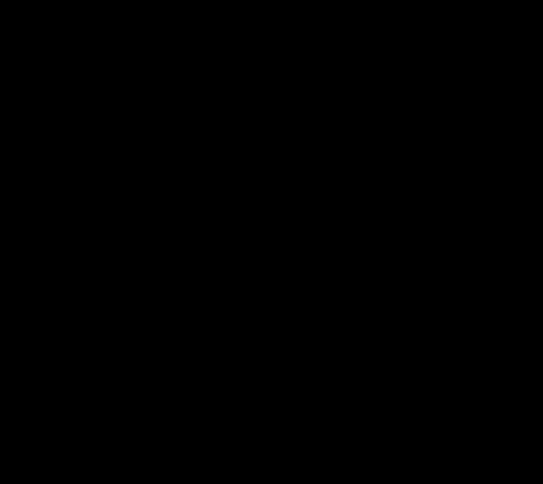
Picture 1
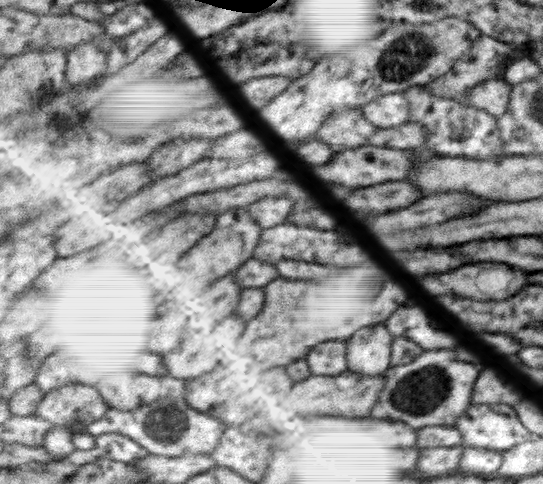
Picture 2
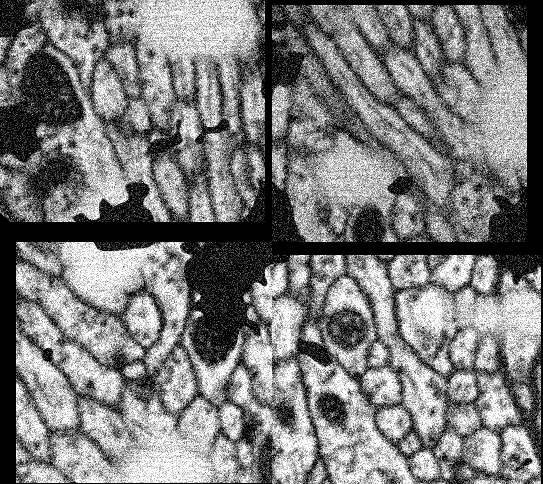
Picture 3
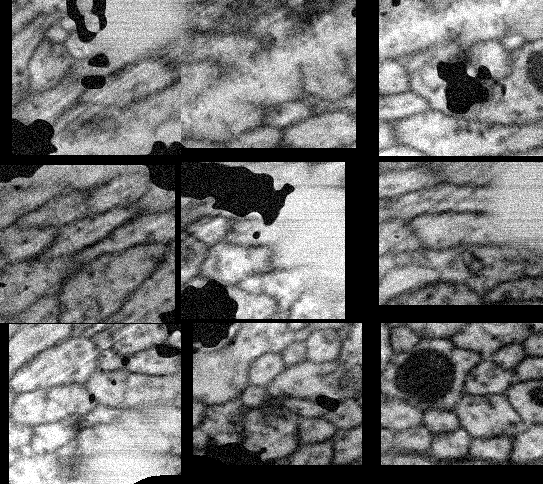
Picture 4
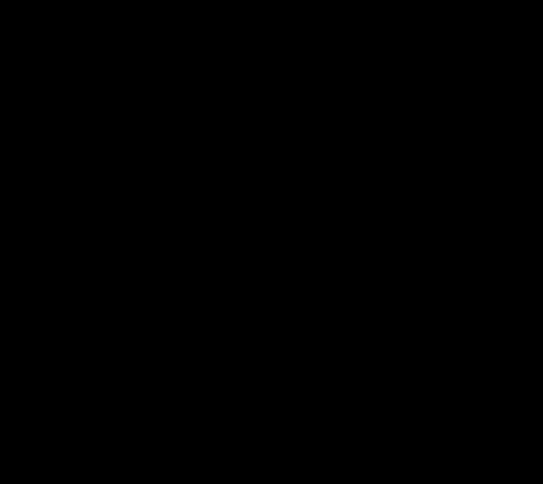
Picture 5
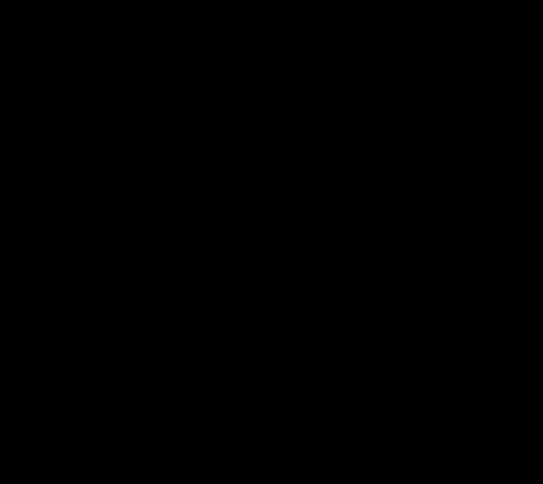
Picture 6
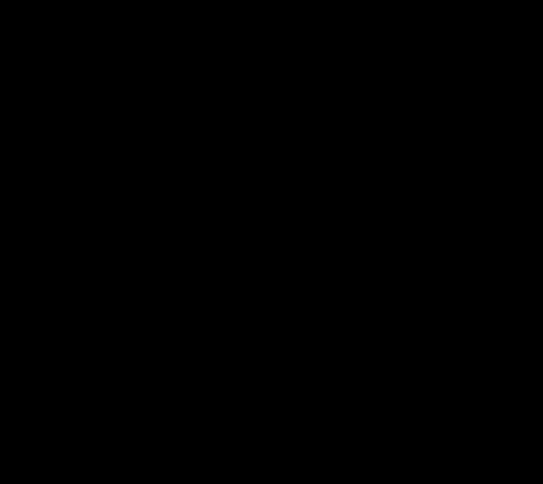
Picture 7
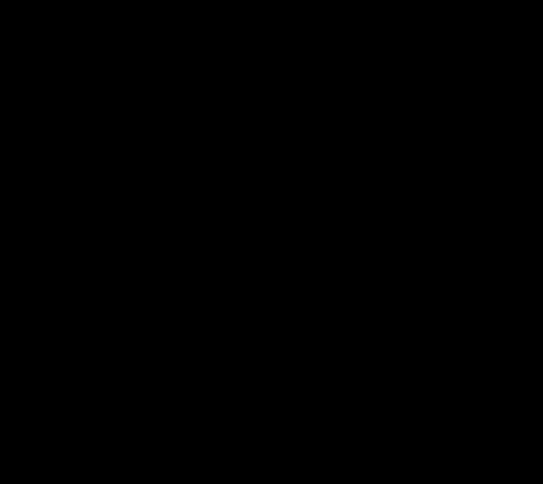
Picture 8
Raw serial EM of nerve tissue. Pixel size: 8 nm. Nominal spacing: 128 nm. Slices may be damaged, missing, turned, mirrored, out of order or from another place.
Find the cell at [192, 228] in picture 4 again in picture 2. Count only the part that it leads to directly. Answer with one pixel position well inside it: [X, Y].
[275, 210]

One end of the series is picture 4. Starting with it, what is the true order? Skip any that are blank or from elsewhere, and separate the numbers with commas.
4, 2, 3

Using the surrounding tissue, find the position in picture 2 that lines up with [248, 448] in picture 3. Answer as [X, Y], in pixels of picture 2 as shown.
[45, 447]

